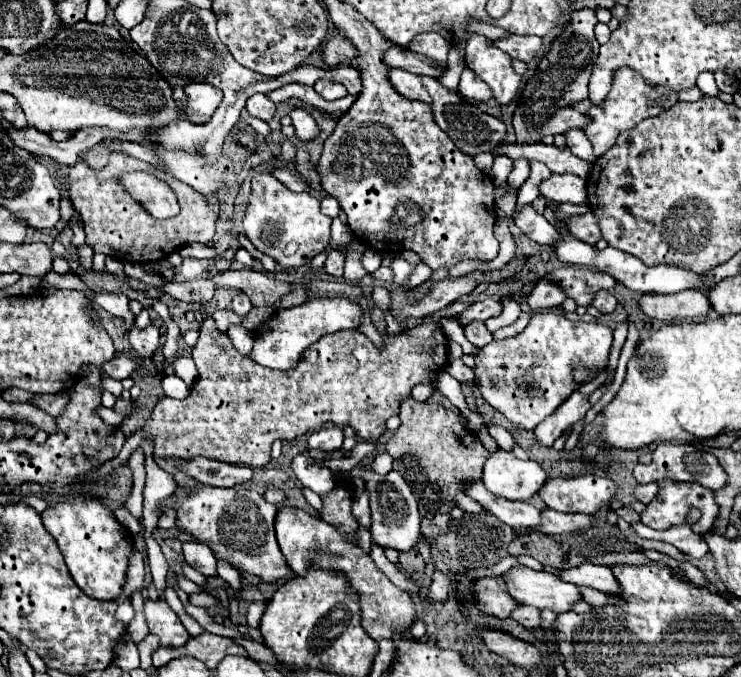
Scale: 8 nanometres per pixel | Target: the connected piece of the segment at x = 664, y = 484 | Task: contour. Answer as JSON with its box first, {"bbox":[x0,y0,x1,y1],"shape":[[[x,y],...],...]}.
{"bbox":[640,481,718,535],"shape":[[[660,481],[658,483],[658,493],[656,497],[646,505],[646,509],[640,513],[640,521],[652,529],[664,531],[670,529],[674,525],[684,525],[686,515],[692,507],[698,507],[702,511],[702,517],[692,525],[692,531],[698,535],[706,535],[712,531],[712,525],[716,521],[716,513],[718,513],[718,505],[714,501],[714,491],[692,483],[678,483],[678,481]]]}

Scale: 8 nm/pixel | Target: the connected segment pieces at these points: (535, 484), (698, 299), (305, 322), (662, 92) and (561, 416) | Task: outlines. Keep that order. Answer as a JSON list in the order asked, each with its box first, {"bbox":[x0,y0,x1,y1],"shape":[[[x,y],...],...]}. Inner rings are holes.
[{"bbox":[484,451,546,501],"shape":[[[496,451],[484,465],[484,485],[490,493],[522,501],[530,499],[546,481],[544,469],[536,461],[520,461],[508,451]]]},{"bbox":[638,289,710,321],"shape":[[[696,289],[680,293],[646,293],[638,305],[644,315],[658,321],[704,317],[710,311],[708,297]]]},{"bbox":[252,297,364,371],"shape":[[[334,297],[334,299],[310,299],[298,307],[276,311],[270,319],[266,319],[256,331],[254,331],[254,347],[252,347],[252,359],[264,367],[288,371],[294,369],[300,363],[300,357],[304,349],[308,349],[312,343],[316,343],[320,337],[328,333],[336,333],[342,329],[360,329],[364,311],[358,303],[350,301],[348,297]]]},{"bbox":[584,67,678,159],"shape":[[[620,67],[612,79],[612,89],[610,89],[608,97],[602,103],[592,103],[592,107],[586,111],[586,115],[590,117],[590,123],[584,127],[584,133],[592,143],[596,159],[602,157],[604,151],[608,151],[612,145],[616,145],[616,137],[622,131],[632,129],[642,119],[656,117],[656,115],[664,113],[664,109],[670,109],[676,103],[678,103],[678,93],[674,89],[668,89],[662,85],[652,87],[634,69]]]},{"bbox":[534,391,590,447],"shape":[[[574,391],[550,417],[546,417],[542,423],[534,427],[534,437],[542,447],[552,447],[554,441],[576,421],[584,419],[586,411],[590,409],[588,397],[584,397],[580,391]]]}]

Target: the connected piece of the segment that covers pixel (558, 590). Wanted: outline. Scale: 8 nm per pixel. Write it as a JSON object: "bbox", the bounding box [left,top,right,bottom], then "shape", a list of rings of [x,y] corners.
{"bbox":[502,565,582,613],"shape":[[[516,565],[502,577],[508,595],[512,595],[522,605],[536,609],[552,609],[554,613],[564,613],[582,599],[576,585],[564,583],[548,571],[534,571],[524,565]]]}

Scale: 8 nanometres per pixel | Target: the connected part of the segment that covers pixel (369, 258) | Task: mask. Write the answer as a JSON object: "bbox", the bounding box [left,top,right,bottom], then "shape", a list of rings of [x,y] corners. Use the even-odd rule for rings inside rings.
{"bbox":[362,249,382,273],"shape":[[[372,249],[367,250],[362,258],[362,266],[367,273],[373,273],[381,266],[382,256]]]}

